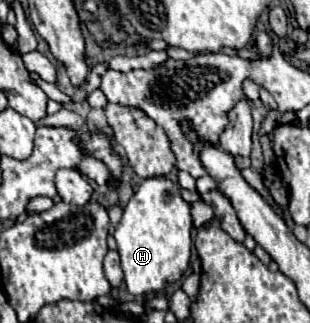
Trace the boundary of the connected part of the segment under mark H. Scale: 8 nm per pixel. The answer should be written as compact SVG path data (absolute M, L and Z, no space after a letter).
M170 177L144 179L124 207L124 215L114 231L124 283L132 295L146 295L150 291L160 293L182 279L190 263L190 231L190 205L180 197L178 183Z

